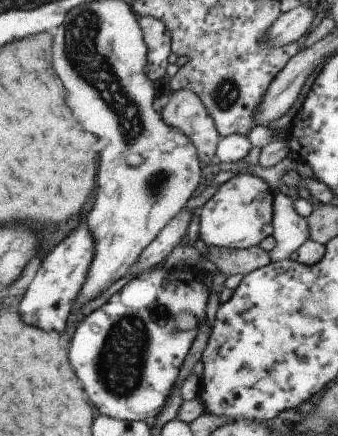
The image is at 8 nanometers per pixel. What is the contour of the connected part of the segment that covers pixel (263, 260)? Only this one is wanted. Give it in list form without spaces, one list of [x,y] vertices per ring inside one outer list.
[[[260,246],[244,249],[213,247],[210,249],[208,259],[226,276],[247,275],[271,262],[269,252]]]

